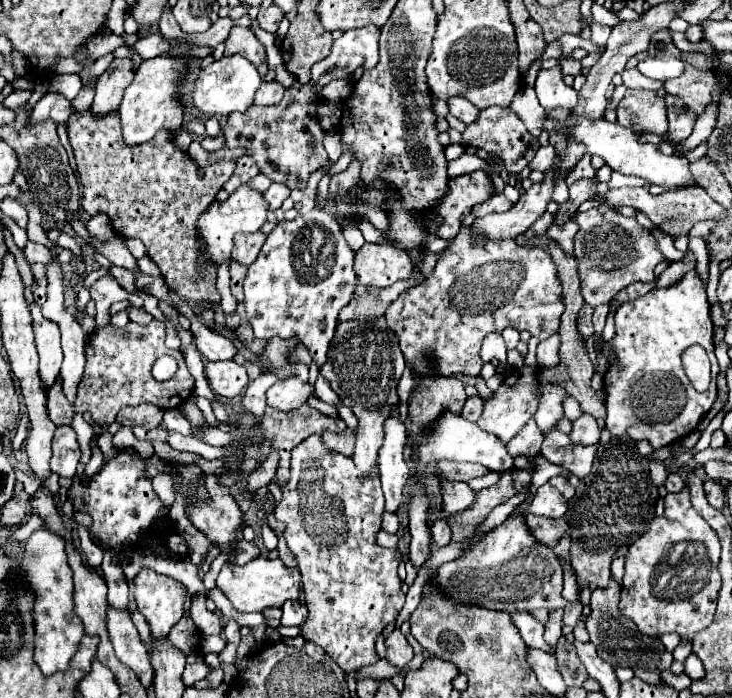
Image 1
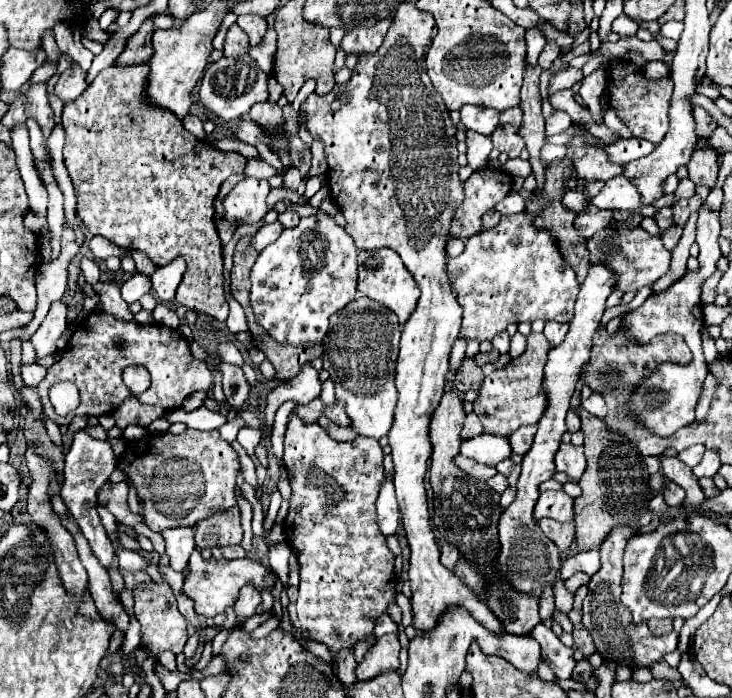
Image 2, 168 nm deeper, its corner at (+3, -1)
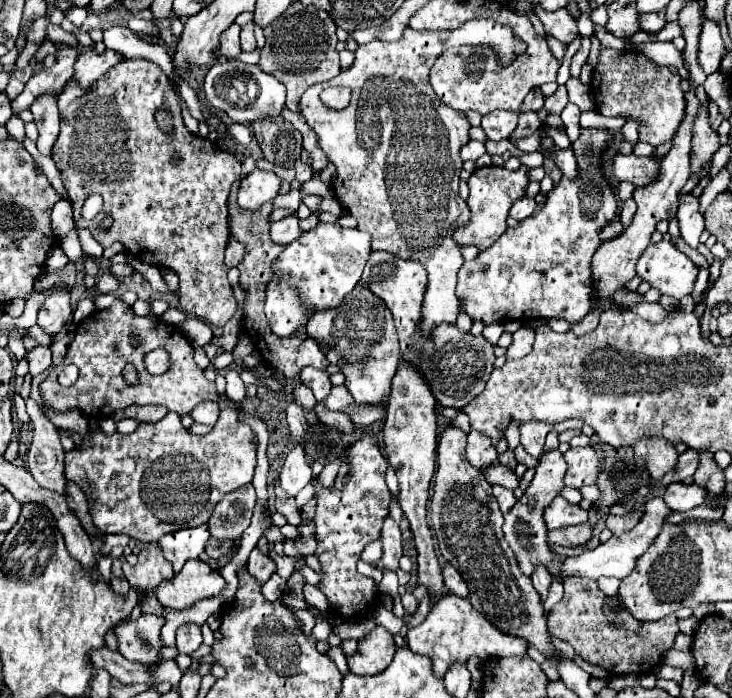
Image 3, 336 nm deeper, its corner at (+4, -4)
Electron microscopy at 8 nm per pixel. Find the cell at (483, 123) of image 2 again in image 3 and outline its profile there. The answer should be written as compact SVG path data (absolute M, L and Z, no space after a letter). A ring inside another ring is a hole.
M492 111L482 117L482 129L488 139L508 139L518 125L518 111Z

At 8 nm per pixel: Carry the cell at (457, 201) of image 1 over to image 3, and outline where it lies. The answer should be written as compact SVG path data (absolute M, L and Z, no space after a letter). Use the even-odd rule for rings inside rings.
M494 165L476 169L468 179L468 187L470 187L468 207L470 207L472 217L470 217L470 223L466 225L466 229L456 231L454 239L460 245L474 245L478 249L488 249L490 245L494 245L494 241L506 233L508 211L520 197L524 197L528 183L530 183L530 179L528 179L526 165L522 165L518 171L508 171L506 167L494 167Z

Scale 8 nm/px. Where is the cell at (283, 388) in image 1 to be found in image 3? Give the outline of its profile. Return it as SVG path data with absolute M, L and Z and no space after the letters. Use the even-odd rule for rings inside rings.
M304 367L300 373L300 381L310 385L310 389L316 395L316 401L324 401L330 395L330 373L322 371L322 369L314 369L314 367Z

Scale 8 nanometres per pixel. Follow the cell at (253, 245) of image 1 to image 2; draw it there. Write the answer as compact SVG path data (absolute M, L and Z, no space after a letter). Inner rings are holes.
M273 222L273 224L265 224L265 226L261 226L261 228L251 236L251 240L249 240L249 248L261 252L265 246L269 246L271 242L275 242L275 240L279 238L281 230L283 230L283 226L281 226L279 222Z

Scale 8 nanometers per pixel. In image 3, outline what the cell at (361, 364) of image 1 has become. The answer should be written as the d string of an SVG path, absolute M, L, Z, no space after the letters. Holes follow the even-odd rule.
M358 285L338 307L316 311L306 325L306 331L316 341L334 343L328 351L328 361L340 365L346 375L346 387L356 403L378 403L390 391L392 377L400 363L398 335L390 309L368 287Z

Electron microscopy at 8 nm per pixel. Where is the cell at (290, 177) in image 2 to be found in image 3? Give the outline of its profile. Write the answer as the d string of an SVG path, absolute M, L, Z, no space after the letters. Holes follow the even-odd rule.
M296 161L296 179L300 181L300 183L306 183L306 181L310 181L312 179L312 167L308 165L308 163L304 163L304 161Z

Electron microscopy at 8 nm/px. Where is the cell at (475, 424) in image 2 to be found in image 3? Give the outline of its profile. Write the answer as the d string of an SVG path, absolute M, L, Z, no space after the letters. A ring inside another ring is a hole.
M478 431L468 433L468 447L466 447L466 457L472 463L472 467L484 471L486 467L492 465L492 461L498 459L498 451L490 443L488 435L482 435Z

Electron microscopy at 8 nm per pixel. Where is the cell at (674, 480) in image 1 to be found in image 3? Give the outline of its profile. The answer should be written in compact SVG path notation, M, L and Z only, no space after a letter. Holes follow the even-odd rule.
M674 483L670 485L666 491L664 491L664 501L666 505L672 509L672 511L690 511L698 505L704 503L704 499L708 497L706 493L706 487L702 485L684 485L684 483Z

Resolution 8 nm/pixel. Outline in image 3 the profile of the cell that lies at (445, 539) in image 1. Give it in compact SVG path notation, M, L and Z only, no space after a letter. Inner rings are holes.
M446 565L442 569L444 573L444 585L446 585L446 591L452 593L452 595L458 595L458 597L468 597L468 587L464 583L464 579L460 577L460 573L452 567L452 565Z

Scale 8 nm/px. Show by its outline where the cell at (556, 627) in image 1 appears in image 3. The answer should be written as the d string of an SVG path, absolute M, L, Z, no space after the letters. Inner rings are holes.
M536 567L530 579L532 579L534 589L536 589L536 591L542 595L542 601L546 601L548 587L550 587L550 583L552 583L552 575L548 573L548 569L546 569L546 567Z

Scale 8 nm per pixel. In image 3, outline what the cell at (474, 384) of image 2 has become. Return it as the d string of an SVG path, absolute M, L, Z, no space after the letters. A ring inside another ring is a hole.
M374 251L370 255L364 275L360 279L360 285L372 289L392 311L400 337L402 361L418 369L418 373L430 387L432 395L436 397L438 405L464 409L466 403L470 403L470 399L474 399L484 391L486 381L490 379L496 361L494 345L486 341L482 335L474 337L470 331L460 335L456 323L438 325L438 329L424 335L420 331L420 321L422 321L422 301L426 293L426 283L428 283L426 269L418 261L398 259L396 255L390 255L386 251Z

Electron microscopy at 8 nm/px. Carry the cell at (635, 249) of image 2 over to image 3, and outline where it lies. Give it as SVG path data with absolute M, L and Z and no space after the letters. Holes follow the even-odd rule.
M660 241L660 245L648 245L636 265L636 273L648 281L662 295L682 299L694 291L698 267L680 253L672 241Z

